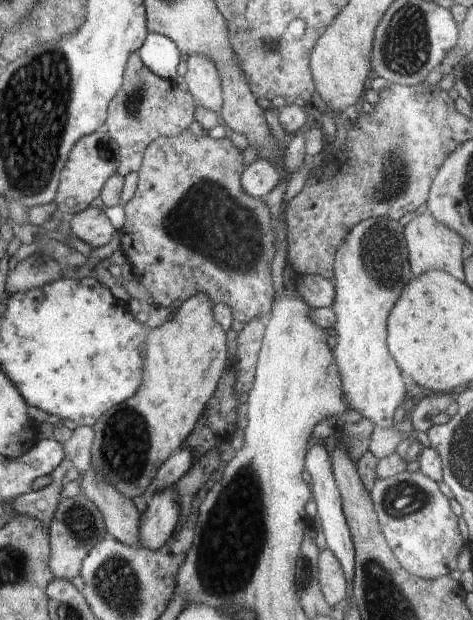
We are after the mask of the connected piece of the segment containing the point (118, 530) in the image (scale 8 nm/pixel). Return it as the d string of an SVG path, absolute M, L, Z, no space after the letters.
M90 468L82 476L82 492L98 508L105 521L107 536L122 544L137 546L141 513L133 500L122 496L112 484L106 483Z

